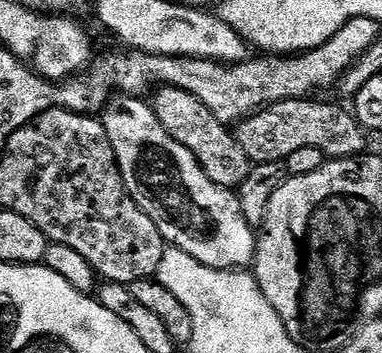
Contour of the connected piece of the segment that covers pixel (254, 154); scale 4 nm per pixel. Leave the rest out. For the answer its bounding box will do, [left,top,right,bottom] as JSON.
[234,99,366,165]

